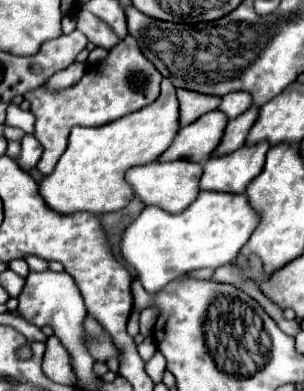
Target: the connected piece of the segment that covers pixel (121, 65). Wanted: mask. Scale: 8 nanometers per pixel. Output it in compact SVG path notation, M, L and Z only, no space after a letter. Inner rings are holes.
M128 35L116 47L110 49L108 57L96 69L86 71L84 77L76 85L60 89L60 91L50 91L48 87L42 85L26 93L24 97L30 101L30 111L36 117L34 137L44 147L44 155L36 169L42 175L50 175L54 171L58 159L66 151L68 135L72 127L108 125L156 101L160 95L160 81L162 81L162 75L158 73L158 69L142 55L142 51L138 49L138 41L134 41L134 37Z

